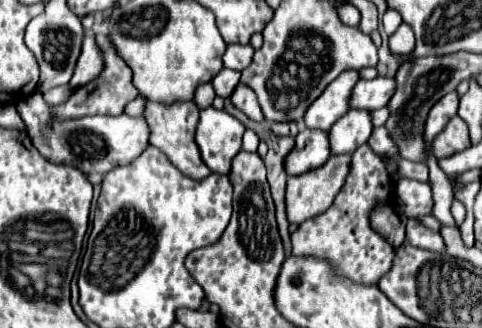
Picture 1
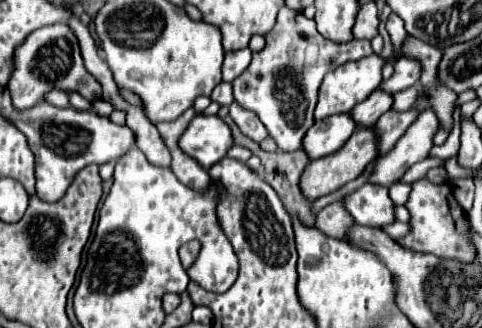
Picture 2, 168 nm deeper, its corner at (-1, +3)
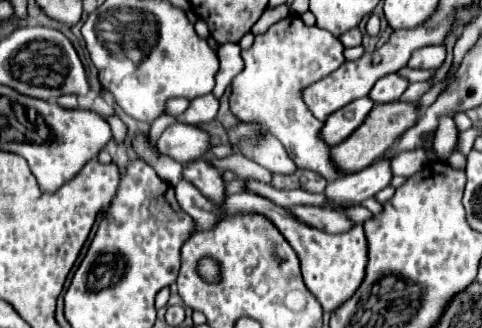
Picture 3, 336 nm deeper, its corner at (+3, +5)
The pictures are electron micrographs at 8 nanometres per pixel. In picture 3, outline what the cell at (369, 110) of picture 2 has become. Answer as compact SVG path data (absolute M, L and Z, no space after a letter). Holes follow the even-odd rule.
M388 74L384 78L380 78L372 92L368 94L368 98L372 98L374 104L388 104L388 102L396 102L400 98L400 94L408 88L408 80L404 80L398 74Z

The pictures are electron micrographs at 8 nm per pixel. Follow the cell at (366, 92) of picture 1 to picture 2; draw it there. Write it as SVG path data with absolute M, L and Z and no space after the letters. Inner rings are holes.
M400 58L394 64L394 76L390 80L384 80L380 88L388 90L390 94L396 94L400 90L414 86L420 80L420 72L422 72L422 64L418 58Z

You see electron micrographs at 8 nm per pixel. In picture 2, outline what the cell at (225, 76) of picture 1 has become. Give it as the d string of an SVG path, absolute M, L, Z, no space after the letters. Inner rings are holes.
M226 82L218 84L216 90L212 90L210 100L218 102L220 106L230 106L234 102L234 98L232 98L232 84L226 84Z

